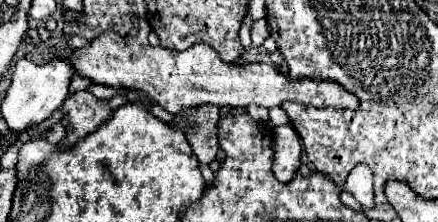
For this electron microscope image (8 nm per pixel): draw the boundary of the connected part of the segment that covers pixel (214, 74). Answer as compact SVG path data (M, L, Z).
M139 17L138 25L137 35L121 37L117 33L105 33L97 39L91 39L87 47L75 49L71 55L71 67L75 69L75 73L87 77L91 83L97 85L113 89L139 89L169 113L181 113L183 109L199 107L205 103L213 103L217 107L247 107L255 103L267 109L277 107L283 101L295 101L313 107L359 107L359 99L353 93L345 91L339 83L315 79L289 81L273 65L265 63L225 63L221 61L217 51L205 43L197 43L185 51L151 47L148 41L151 27L147 19Z

